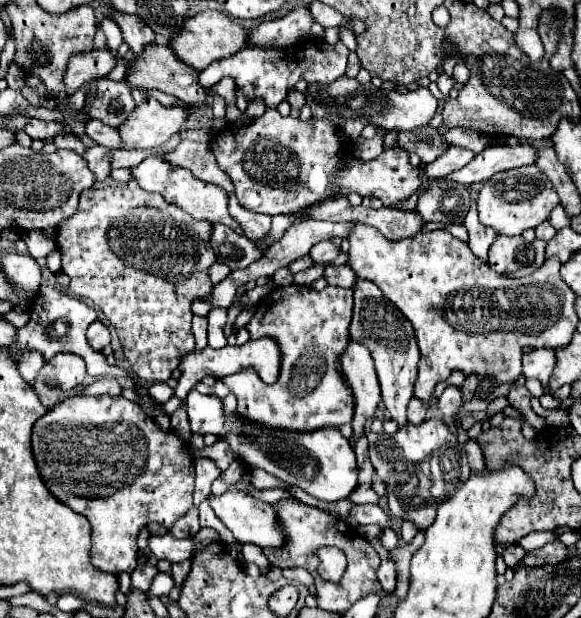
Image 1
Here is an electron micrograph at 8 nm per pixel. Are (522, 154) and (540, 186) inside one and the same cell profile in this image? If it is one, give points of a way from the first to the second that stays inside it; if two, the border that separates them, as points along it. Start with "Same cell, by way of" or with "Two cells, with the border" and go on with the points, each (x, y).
Two cells, with the border (480, 186), (484, 182), (489, 181), (494, 174), (501, 173), (501, 171), (516, 169), (523, 165), (536, 164)

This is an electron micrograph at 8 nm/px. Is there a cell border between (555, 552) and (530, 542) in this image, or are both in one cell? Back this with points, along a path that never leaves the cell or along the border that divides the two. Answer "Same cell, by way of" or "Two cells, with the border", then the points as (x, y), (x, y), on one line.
Two cells, with the border (527, 552), (541, 549), (547, 543), (552, 543), (555, 539), (559, 539)

